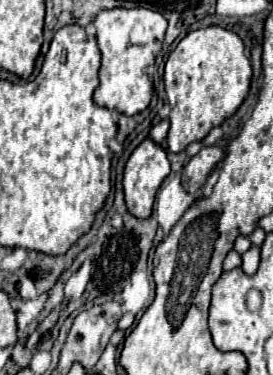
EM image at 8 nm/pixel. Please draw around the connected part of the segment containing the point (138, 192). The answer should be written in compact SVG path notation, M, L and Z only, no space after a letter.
M146 138L130 154L124 168L124 194L128 212L138 218L148 218L154 196L162 180L170 174L170 162L162 144Z

